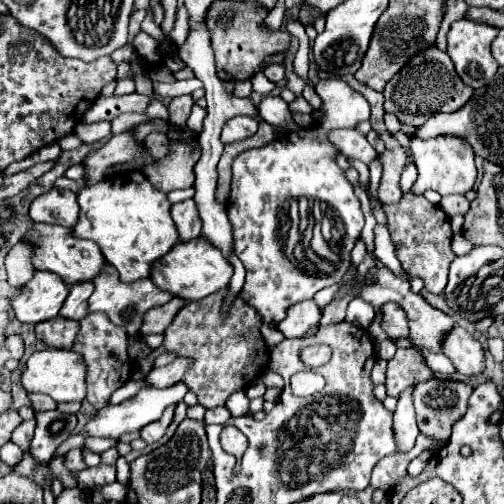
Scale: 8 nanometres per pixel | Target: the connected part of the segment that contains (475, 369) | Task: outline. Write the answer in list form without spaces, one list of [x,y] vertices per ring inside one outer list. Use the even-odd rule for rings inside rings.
[[[460,325],[452,327],[442,339],[442,353],[454,363],[464,375],[476,375],[484,371],[484,349],[482,345]]]

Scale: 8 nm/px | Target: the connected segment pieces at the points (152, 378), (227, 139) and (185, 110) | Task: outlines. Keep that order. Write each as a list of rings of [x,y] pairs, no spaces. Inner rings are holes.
[[[174,359],[170,365],[166,365],[166,367],[162,367],[162,369],[156,369],[156,367],[154,367],[154,369],[148,373],[146,383],[148,383],[150,387],[156,387],[156,389],[166,389],[166,387],[178,383],[178,381],[184,377],[186,369],[188,369],[188,361]]]
[[[235,116],[232,121],[228,121],[226,129],[222,131],[222,143],[234,143],[242,141],[247,137],[256,135],[258,131],[258,121],[249,116]]]
[[[181,95],[172,99],[168,106],[169,125],[182,128],[186,125],[192,105],[195,103],[191,95]]]

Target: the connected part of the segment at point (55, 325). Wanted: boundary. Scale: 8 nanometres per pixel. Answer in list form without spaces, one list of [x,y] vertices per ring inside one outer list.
[[[54,317],[50,321],[36,325],[36,337],[42,339],[48,347],[56,347],[56,349],[72,349],[78,331],[80,331],[80,323],[64,317]]]

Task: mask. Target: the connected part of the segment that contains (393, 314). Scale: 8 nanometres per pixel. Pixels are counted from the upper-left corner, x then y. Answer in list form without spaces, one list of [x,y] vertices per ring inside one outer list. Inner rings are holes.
[[[388,303],[382,307],[382,327],[386,329],[386,333],[392,339],[400,339],[400,337],[408,337],[410,329],[408,329],[408,319],[406,313],[400,305],[396,303]]]

